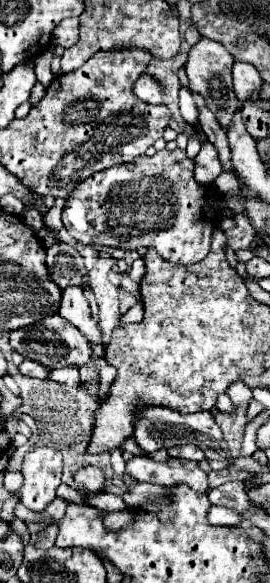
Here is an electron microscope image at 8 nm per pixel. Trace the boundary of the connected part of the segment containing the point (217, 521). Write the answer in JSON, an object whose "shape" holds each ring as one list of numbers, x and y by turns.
{"shape":[[211,506,207,518,209,518,209,524,215,524,215,526,237,526,241,522,235,510,229,510,223,506]]}

